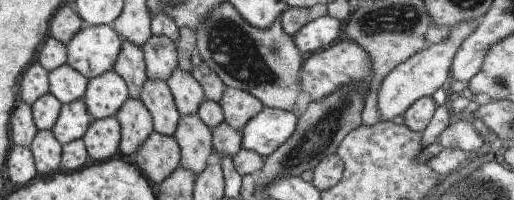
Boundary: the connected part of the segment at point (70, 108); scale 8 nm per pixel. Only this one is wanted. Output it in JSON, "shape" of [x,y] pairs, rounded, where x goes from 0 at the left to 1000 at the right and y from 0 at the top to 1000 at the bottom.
{"shape":[[[160,495],[119,520],[109,605],[101,630],[101,675],[123,730],[160,685],[179,585],[169,560]]]}

